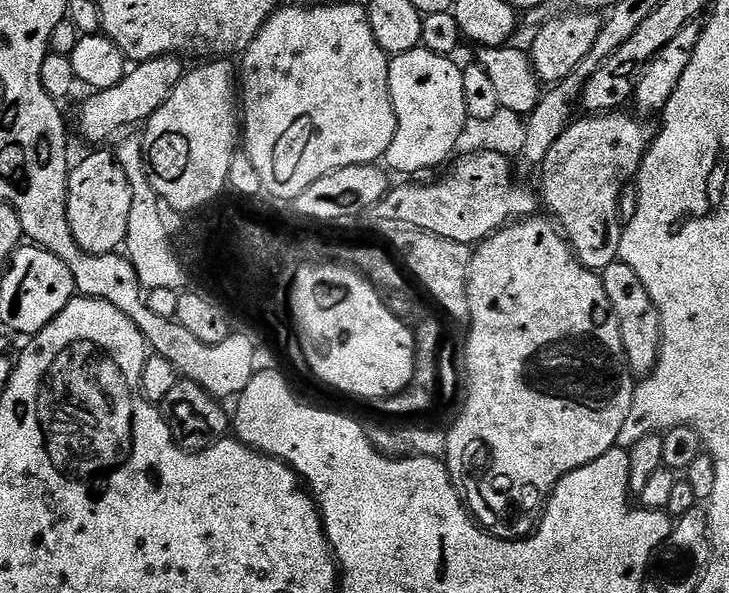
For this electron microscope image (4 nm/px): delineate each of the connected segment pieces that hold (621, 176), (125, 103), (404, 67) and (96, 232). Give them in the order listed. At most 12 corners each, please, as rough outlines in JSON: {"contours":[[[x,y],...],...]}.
{"contours":[[[623,111],[573,119],[539,199],[575,259],[620,255],[618,198],[654,139]],[[179,56],[141,60],[93,91],[80,132],[100,146],[143,125],[186,73]],[[391,57],[393,173],[436,168],[468,120],[464,68]],[[92,151],[68,173],[78,246],[97,256],[125,243],[126,172]]]}

